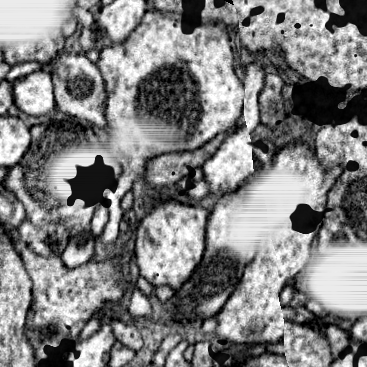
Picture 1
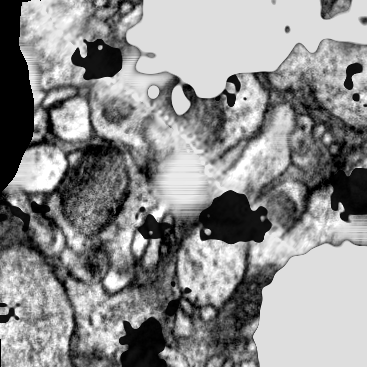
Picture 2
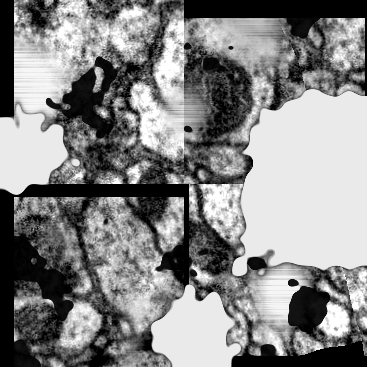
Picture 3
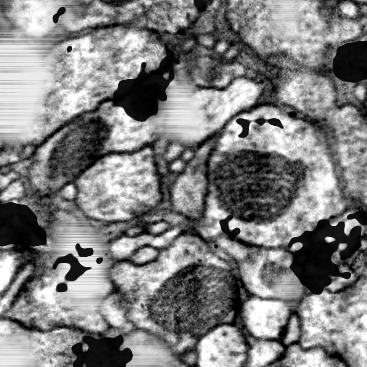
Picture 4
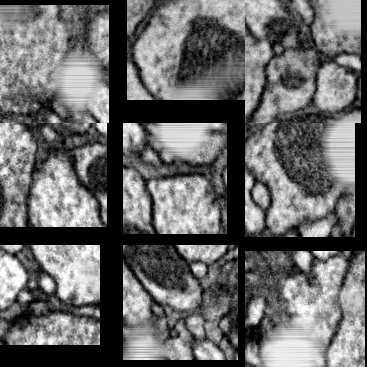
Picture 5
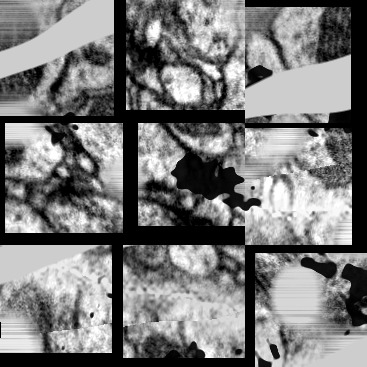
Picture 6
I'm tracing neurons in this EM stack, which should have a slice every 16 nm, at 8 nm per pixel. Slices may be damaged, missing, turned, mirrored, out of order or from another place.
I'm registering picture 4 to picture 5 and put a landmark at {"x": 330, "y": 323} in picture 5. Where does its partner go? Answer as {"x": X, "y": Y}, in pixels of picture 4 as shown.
{"x": 35, "y": 320}

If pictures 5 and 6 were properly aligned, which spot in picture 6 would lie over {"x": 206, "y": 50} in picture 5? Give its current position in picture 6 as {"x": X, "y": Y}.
{"x": 345, "y": 23}

